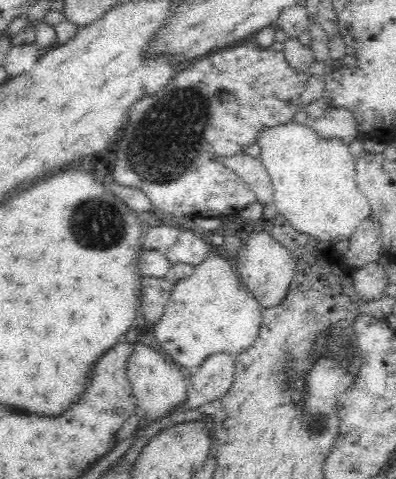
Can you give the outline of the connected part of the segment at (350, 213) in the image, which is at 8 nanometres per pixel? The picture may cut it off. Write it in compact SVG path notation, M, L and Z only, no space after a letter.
M292 121L286 125L266 128L262 134L258 134L256 142L262 149L259 157L272 180L274 193L271 206L294 230L332 244L349 239L356 226L370 216L369 200L356 185L355 157L348 151L348 143L339 138L320 138L311 124L299 125Z

